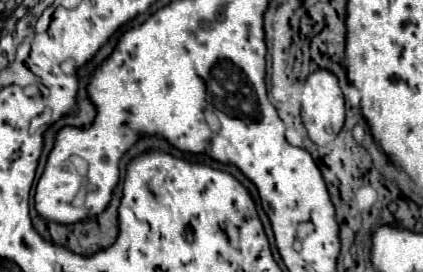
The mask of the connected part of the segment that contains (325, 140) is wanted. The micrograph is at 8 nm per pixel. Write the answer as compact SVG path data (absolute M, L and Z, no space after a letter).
M315 70L307 78L301 96L301 116L309 138L319 146L329 144L341 132L345 122L345 96L331 70Z

